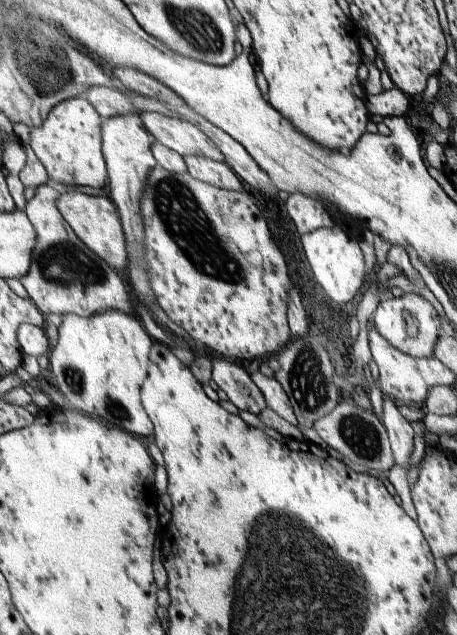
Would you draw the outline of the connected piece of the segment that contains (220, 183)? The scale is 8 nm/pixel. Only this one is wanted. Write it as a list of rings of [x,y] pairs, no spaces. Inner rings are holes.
[[[188,155],[183,157],[187,164],[187,172],[195,179],[206,184],[220,187],[222,190],[242,191],[242,182],[228,164],[203,156]]]

